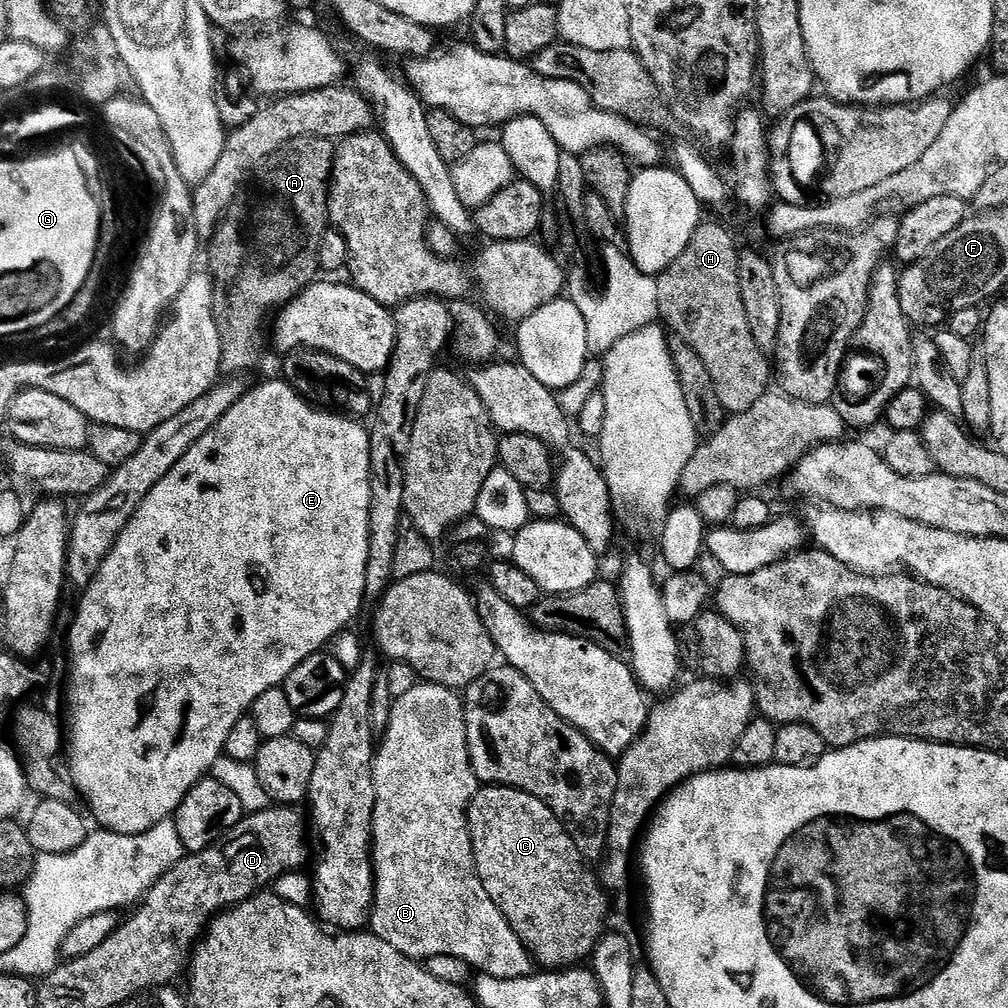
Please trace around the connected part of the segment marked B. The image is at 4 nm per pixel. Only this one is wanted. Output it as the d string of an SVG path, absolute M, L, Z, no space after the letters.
M418 682L410 690L399 693L393 699L396 701L392 704L392 713L389 714L388 725L384 728L384 741L379 741L378 747L375 749L375 760L373 762L374 808L371 857L374 873L374 903L370 911L370 928L375 936L390 942L390 946L394 946L394 950L398 950L404 956L416 952L416 948L412 948L412 944L416 944L416 936L424 936L424 944L428 944L428 954L432 954L435 948L440 948L437 957L448 958L453 956L457 961L462 962L464 952L476 952L476 948L464 948L464 944L460 944L460 940L464 940L464 936L468 936L468 932L464 932L464 924L460 924L460 920L468 920L468 912L480 912L480 916L484 916L484 920L488 920L488 924L492 924L492 928L496 928L496 932L500 932L500 936L508 936L508 928L504 928L504 924L500 924L498 906L490 898L490 894L486 894L486 890L476 874L476 864L472 860L472 839L468 833L467 809L473 791L474 773L468 754L466 737L461 731L461 723L464 721L463 716L466 708L461 697L459 700L456 696L459 695L445 684Z

